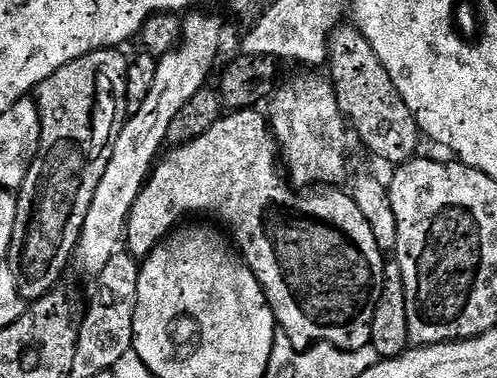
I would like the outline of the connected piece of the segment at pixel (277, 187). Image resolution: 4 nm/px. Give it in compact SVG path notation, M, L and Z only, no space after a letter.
M259 109L225 113L202 136L185 146L169 149L155 163L128 217L127 253L143 260L187 219L184 218L187 214L213 214L234 242L236 237L238 253L263 288L277 327L296 350L309 350L317 344L337 346L340 350L357 350L369 345L370 324L382 296L386 265L386 255L379 250L373 229L351 193L343 194L340 188L308 188L297 192L282 177L276 162L276 139L272 137L267 117Z

